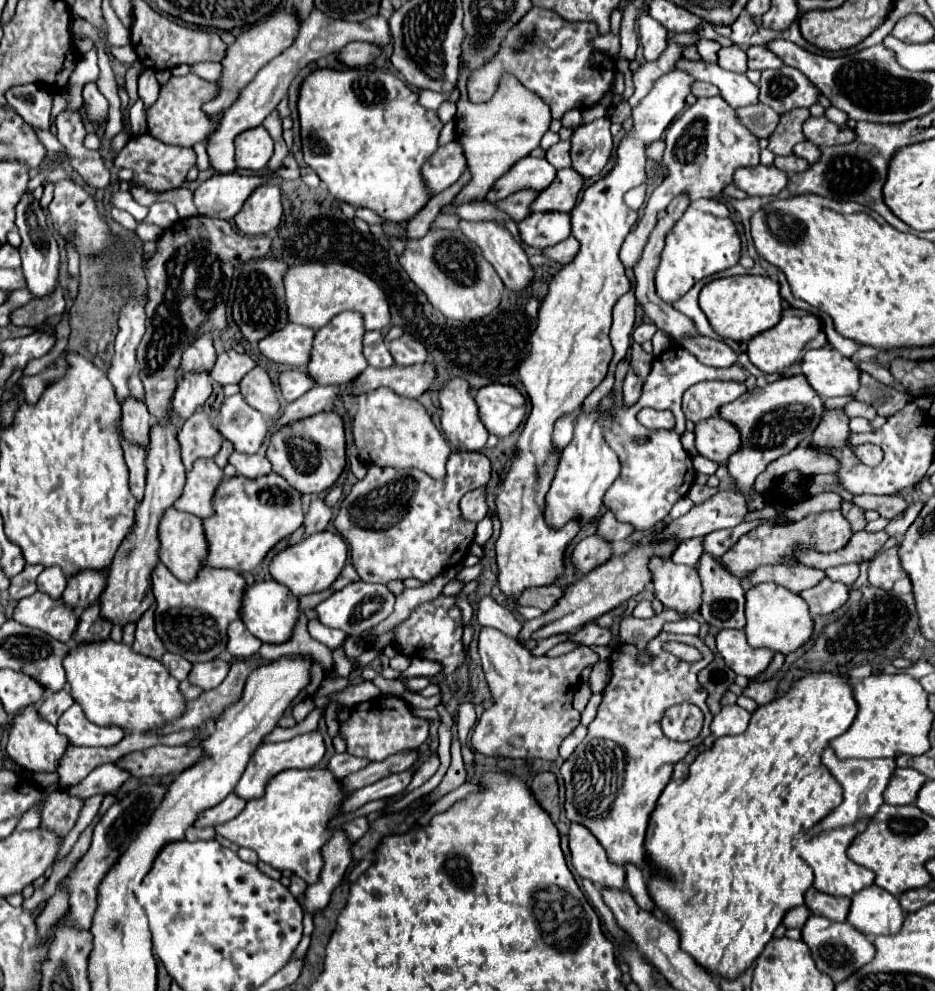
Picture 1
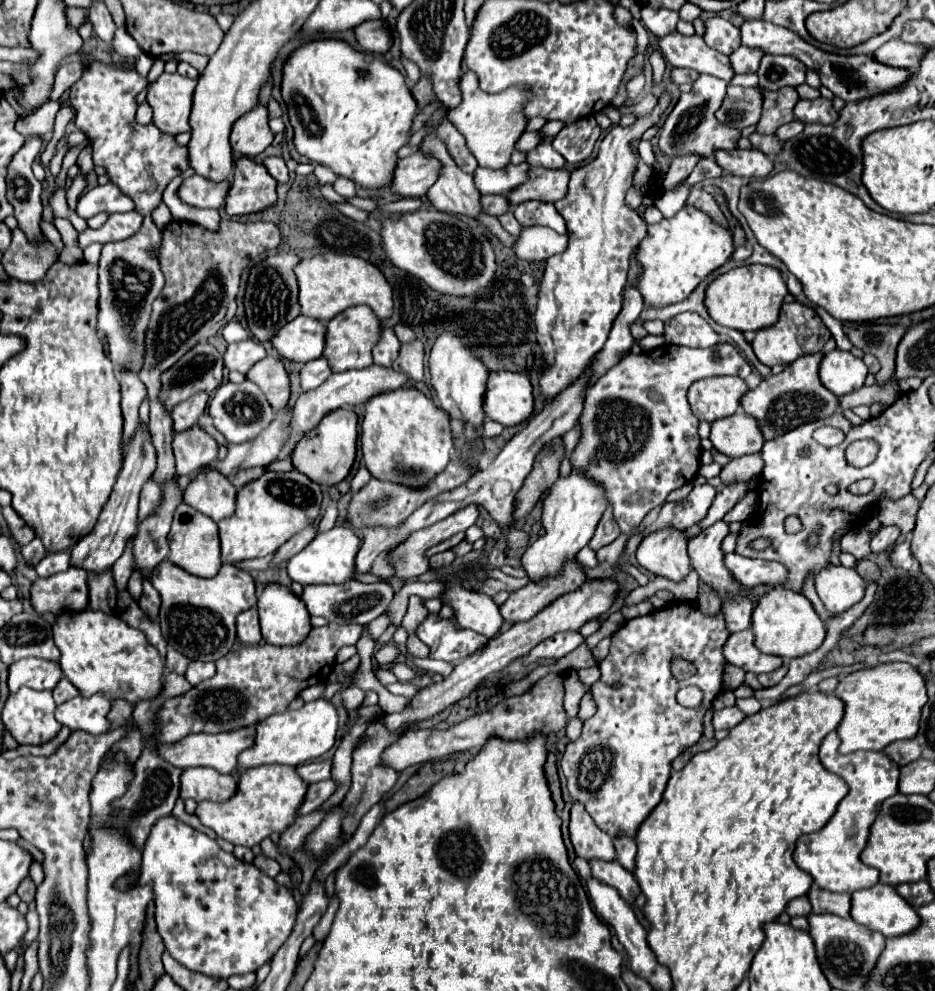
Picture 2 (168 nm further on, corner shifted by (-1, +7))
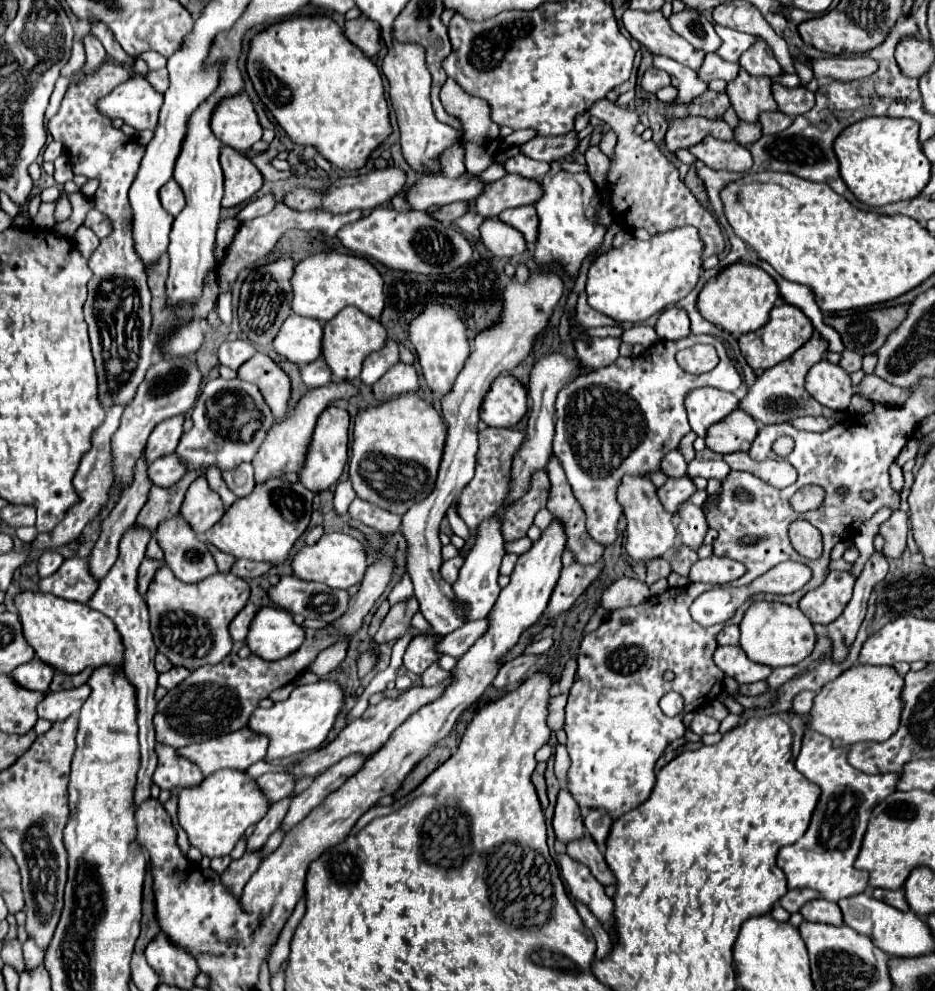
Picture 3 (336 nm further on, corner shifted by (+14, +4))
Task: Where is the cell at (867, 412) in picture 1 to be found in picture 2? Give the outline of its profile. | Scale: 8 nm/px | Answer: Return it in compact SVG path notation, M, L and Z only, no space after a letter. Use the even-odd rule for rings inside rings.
M868 322L868 324L860 324L860 326L844 326L844 332L856 348L874 354L880 360L882 368L876 374L878 384L886 382L888 378L894 376L896 346L906 332L900 324Z

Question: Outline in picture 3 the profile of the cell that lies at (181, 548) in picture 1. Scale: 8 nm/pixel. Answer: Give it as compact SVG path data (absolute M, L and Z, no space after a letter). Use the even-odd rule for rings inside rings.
M173 515L159 523L157 543L165 553L165 563L183 583L197 583L217 571L213 555L201 543L183 515Z

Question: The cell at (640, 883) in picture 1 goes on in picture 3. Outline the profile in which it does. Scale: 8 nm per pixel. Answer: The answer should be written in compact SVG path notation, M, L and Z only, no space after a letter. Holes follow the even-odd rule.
M585 811L585 827L601 851L605 849L605 841L609 837L611 823L613 819L605 815L605 811Z

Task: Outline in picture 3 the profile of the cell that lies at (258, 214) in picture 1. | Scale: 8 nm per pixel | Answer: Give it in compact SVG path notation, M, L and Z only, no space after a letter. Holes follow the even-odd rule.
M231 147L221 149L221 167L225 173L225 195L221 207L235 207L251 199L263 187L259 169L251 159L239 155Z

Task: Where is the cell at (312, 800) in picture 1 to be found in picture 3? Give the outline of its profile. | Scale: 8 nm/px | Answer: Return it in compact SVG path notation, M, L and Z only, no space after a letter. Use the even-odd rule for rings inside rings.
M221 769L201 783L201 787L189 787L179 791L179 825L187 831L189 843L199 847L207 857L229 855L235 843L245 831L259 823L269 811L269 799L257 787L255 779L247 771Z

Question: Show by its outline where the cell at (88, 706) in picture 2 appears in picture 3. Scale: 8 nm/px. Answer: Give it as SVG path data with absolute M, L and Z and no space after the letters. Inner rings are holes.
M75 687L69 691L59 691L59 693L47 693L45 699L37 705L37 715L41 719L47 719L51 723L57 721L65 721L67 717L71 717L73 713L77 713L85 699L89 697L89 687Z

